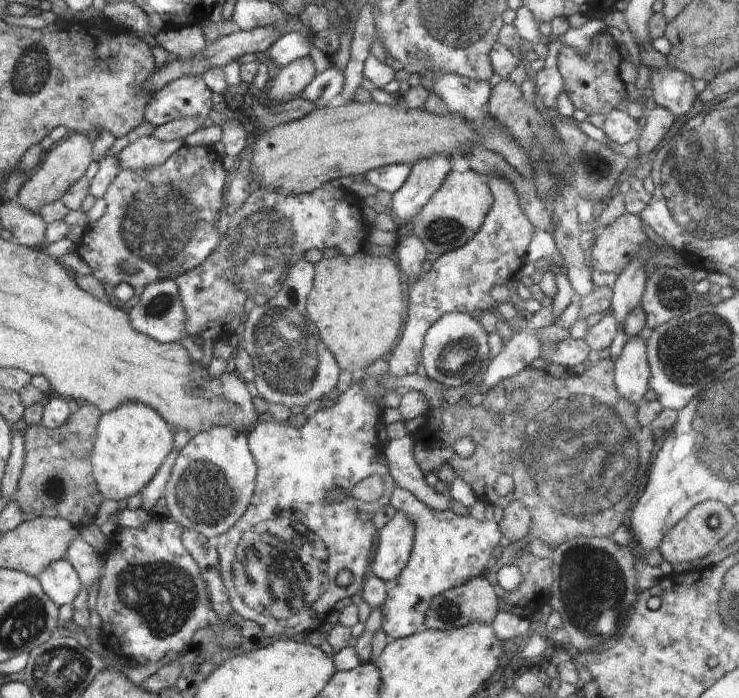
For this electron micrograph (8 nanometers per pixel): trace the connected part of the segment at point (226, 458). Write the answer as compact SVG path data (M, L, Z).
M212 426L193 434L178 452L170 478L165 486L169 518L188 530L196 530L206 538L220 536L230 530L246 512L256 488L258 468L242 431L232 427Z

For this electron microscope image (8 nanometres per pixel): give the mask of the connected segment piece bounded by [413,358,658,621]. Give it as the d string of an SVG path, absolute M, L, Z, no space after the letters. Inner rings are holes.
M610 358L600 359L598 362L594 362L593 364L588 364L577 373L567 376L566 378L558 378L553 377L550 373L546 372L544 369L536 369L532 366L528 365L522 372L516 374L512 378L504 379L500 384L496 384L496 388L494 390L490 390L488 394L486 394L486 398L482 400L482 404L478 404L478 406L472 406L467 404L466 401L463 401L460 404L450 405L446 401L442 402L438 408L434 408L434 410L429 410L429 413L426 414L426 424L423 424L424 430L425 427L428 430L432 430L432 434L430 434L430 438L432 436L436 436L438 431L441 430L443 432L442 438L440 440L434 440L437 442L436 448L429 448L423 450L420 445L416 445L413 448L414 451L414 460L416 460L416 464L420 466L420 470L427 475L430 472L437 473L442 466L450 466L452 470L454 470L454 474L460 478L460 480L464 480L470 488L472 488L472 492L474 492L474 496L478 499L478 501L482 501L484 503L492 504L493 502L500 502L501 506L504 506L504 502L512 502L512 498L516 498L516 502L521 502L525 507L530 511L530 518L532 518L532 524L530 524L530 532L522 540L512 541L507 547L504 547L502 550L502 556L496 559L496 563L486 570L484 576L487 578L488 582L492 585L494 592L496 593L497 599L499 600L499 610L500 611L508 611L510 614L515 614L518 618L528 619L529 621L534 618L535 614L538 614L544 606L549 604L549 595L550 589L555 587L555 583L553 580L553 574L551 571L552 561L551 559L540 559L528 550L528 546L534 540L542 540L542 542L546 542L550 547L555 548L557 545L563 542L568 542L568 539L571 538L609 538L612 539L612 534L618 526L625 524L623 516L625 516L626 511L630 508L633 510L636 502L644 493L644 490L648 483L648 476L650 475L650 467L651 460L655 457L654 452L657 449L658 442L656 441L654 434L650 427L648 426L639 426L637 420L637 404L628 402L618 394L618 390L616 390L615 382L614 382L614 370L613 370L613 361ZM516 390L526 390L528 392L528 400L520 406L520 408L510 408L508 406L508 398L516 392ZM464 436L470 436L472 438L472 442L475 444L474 454L469 456L468 458L461 458L458 454L454 452L452 446L454 446L454 442L458 440L458 438L464 438ZM500 474L509 474L514 479L515 489L512 490L510 494L508 494L508 498L500 498L501 494L497 493L495 489L495 481L500 476ZM504 565L514 565L516 568L520 568L520 572L522 572L522 584L518 586L518 590L513 590L512 592L504 590L498 584L496 580L496 573L501 566Z

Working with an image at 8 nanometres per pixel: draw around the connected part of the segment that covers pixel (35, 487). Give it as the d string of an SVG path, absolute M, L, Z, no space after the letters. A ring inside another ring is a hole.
M86 403L54 430L42 424L24 429L24 468L18 481L16 501L26 521L36 517L64 518L80 530L94 523L99 506L105 500L97 489L90 460L100 416L102 413L96 406Z

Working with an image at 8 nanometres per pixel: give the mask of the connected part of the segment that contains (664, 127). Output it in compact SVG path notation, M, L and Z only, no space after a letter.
M660 104L646 115L646 124L640 129L638 140L636 140L639 144L639 156L642 158L650 158L653 155L676 119Z

